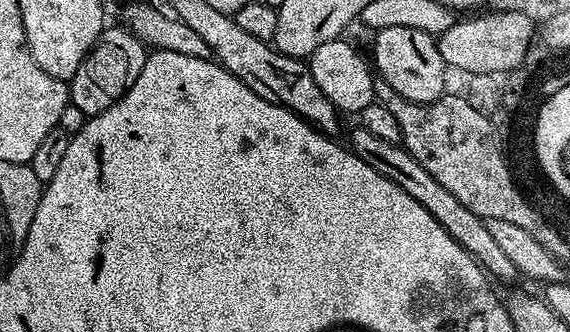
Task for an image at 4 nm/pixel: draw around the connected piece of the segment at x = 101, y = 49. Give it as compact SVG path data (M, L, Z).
M107 26L103 30L95 41L94 48L84 57L80 69L76 69L74 76L68 80L70 102L88 117L99 115L108 109L108 105L116 102L130 88L132 81L140 77L140 69L144 69L147 48L125 26L117 26Z

